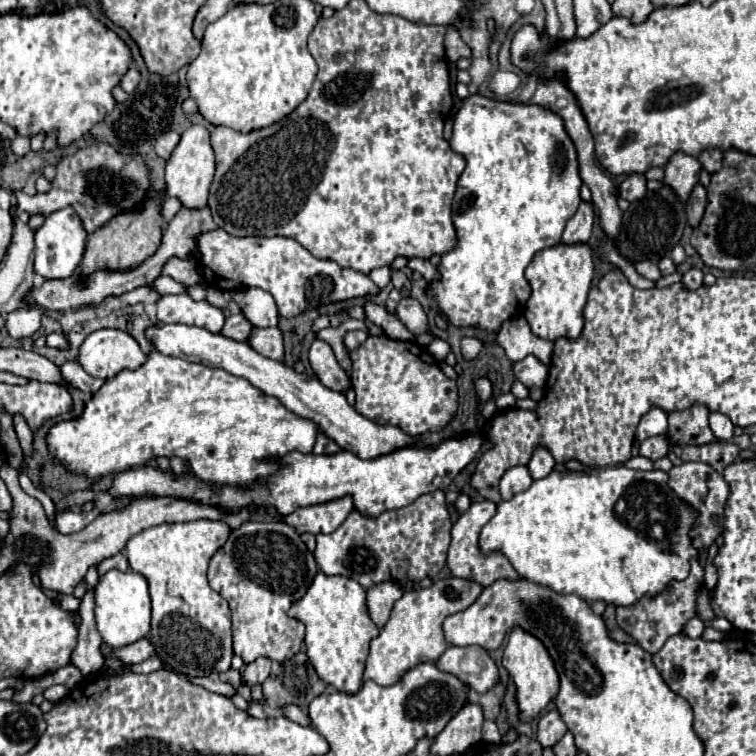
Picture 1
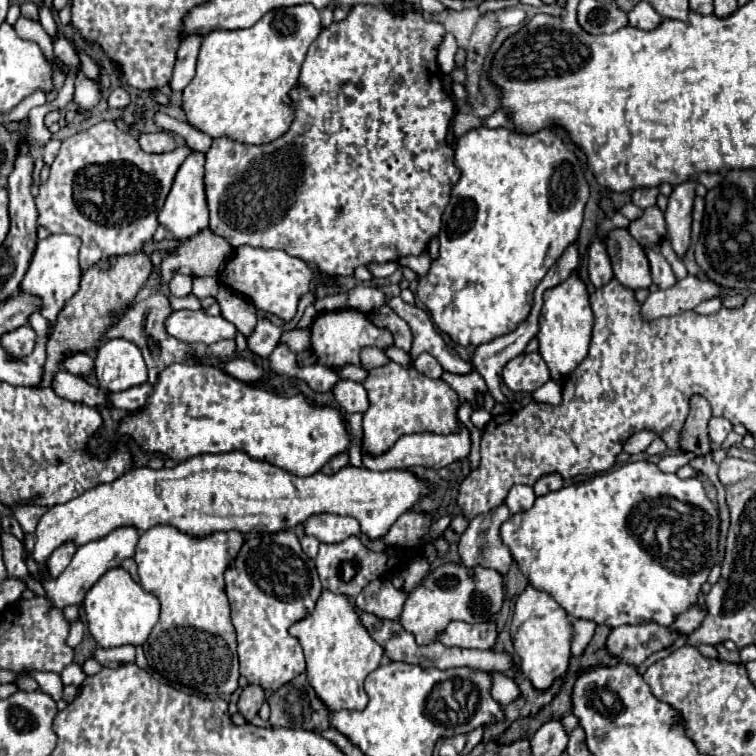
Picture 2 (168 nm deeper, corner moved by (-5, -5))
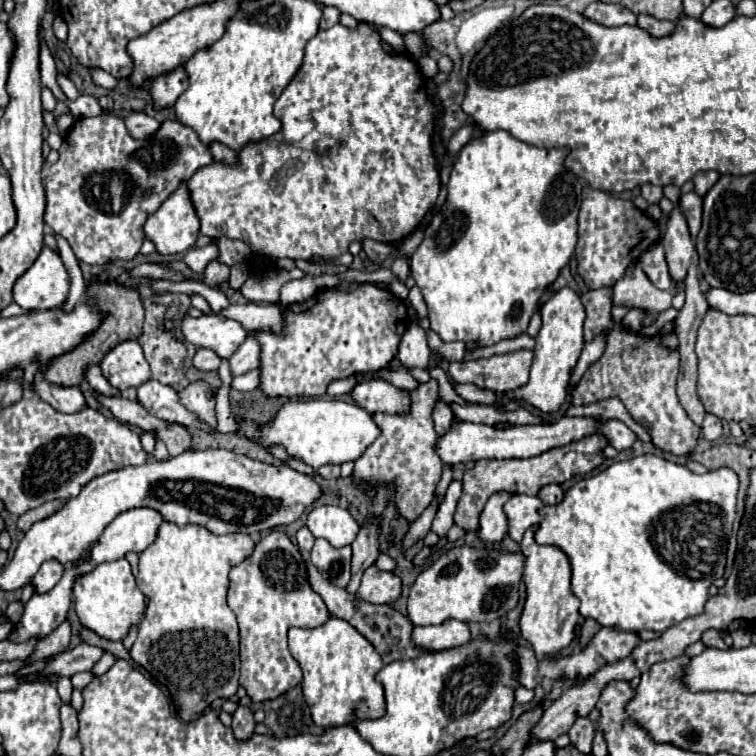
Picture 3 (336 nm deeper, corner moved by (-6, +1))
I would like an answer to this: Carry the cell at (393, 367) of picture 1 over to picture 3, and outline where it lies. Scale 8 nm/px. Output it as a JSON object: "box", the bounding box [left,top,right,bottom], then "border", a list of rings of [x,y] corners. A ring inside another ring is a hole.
{"box":[354,378,442,520],"border":[[[430,378],[428,382],[418,382],[418,388],[406,390],[410,398],[408,414],[372,414],[380,436],[364,450],[364,454],[354,462],[354,478],[364,482],[364,488],[372,482],[396,482],[396,506],[406,520],[416,520],[422,510],[434,498],[434,488],[442,474],[442,460],[434,452],[436,430],[432,412],[440,400],[438,382]]]}

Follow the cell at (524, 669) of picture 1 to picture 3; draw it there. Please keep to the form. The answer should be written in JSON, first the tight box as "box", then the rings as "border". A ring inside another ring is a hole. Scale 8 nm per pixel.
{"box":[520,526,578,658],"border":[[[536,526],[524,532],[520,542],[522,554],[526,556],[524,564],[524,584],[526,584],[526,602],[520,616],[520,634],[526,638],[536,654],[536,658],[558,656],[574,640],[574,626],[578,624],[578,598],[570,592],[570,562],[568,556],[556,546],[540,546],[534,542]]]}

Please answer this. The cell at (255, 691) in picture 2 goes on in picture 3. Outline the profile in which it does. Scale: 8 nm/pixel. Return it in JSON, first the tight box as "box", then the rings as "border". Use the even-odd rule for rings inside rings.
{"box":[232,704,256,740],"border":[[[240,704],[238,710],[234,712],[234,722],[232,722],[234,736],[240,738],[240,740],[250,738],[252,732],[254,732],[254,726],[256,726],[256,722],[254,722],[254,712],[252,712],[248,706]]]}

